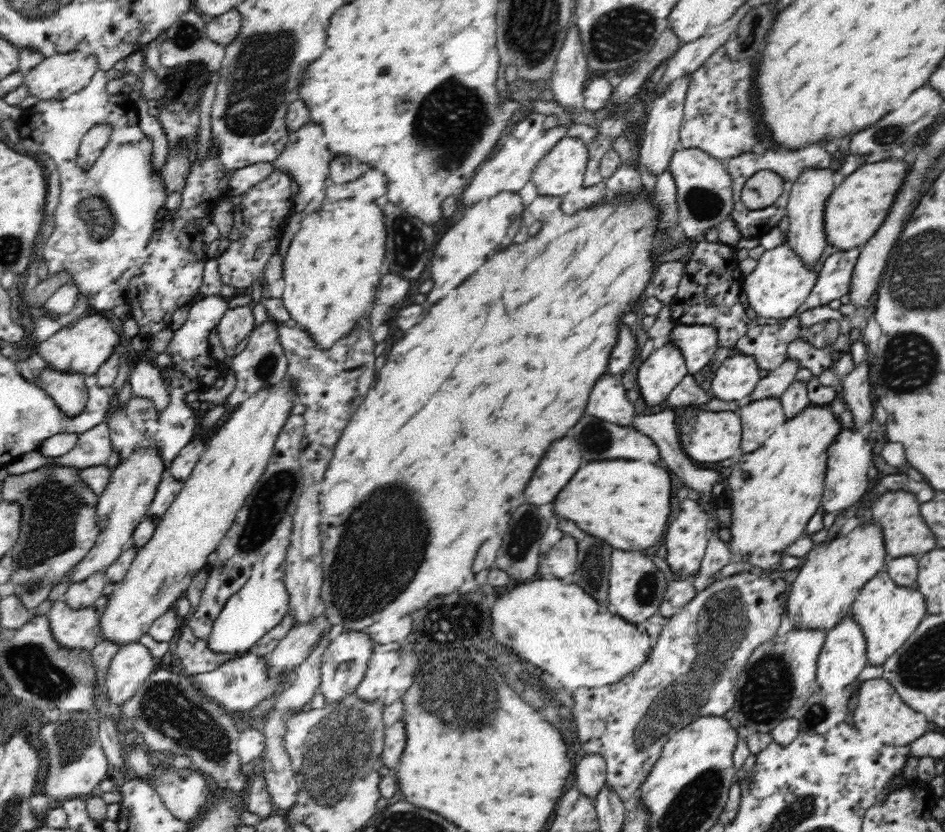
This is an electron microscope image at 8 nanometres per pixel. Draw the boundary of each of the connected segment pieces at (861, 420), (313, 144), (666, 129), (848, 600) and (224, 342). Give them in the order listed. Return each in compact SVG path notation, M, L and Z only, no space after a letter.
M865 361L846 375L842 386L843 402L846 411L852 415L854 428L862 428L872 420L872 400L870 400L869 363Z
M306 123L296 132L289 134L284 150L278 154L278 158L272 162L272 165L274 170L286 173L291 181L296 181L299 192L295 196L294 212L304 210L306 204L326 188L326 179L330 177L329 164L332 159L332 153L322 132L322 125Z
M678 80L674 82L674 86L670 86L657 99L652 102L648 119L640 141L640 148L637 150L639 157L639 165L654 175L660 176L669 168L670 156L676 150L679 144L679 128L682 122L682 108L684 108L684 98L686 98L686 87L689 82L687 80Z
M864 523L844 537L813 547L788 592L786 615L793 618L792 629L826 632L833 629L850 614L851 606L864 584L886 567L886 562L882 527L878 523Z
M248 305L228 309L217 324L217 328L219 341L226 354L229 355L253 331L252 309Z

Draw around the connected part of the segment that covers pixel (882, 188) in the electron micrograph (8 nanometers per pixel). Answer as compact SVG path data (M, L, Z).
M892 157L885 161L864 163L850 175L846 175L844 181L830 192L826 200L823 217L826 244L838 251L863 247L888 215L894 196L902 186L906 170L908 162Z

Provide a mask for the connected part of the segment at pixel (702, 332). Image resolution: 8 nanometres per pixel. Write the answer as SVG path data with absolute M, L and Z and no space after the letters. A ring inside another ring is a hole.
M678 325L668 334L666 344L678 347L692 375L704 371L718 350L716 329L704 325Z

